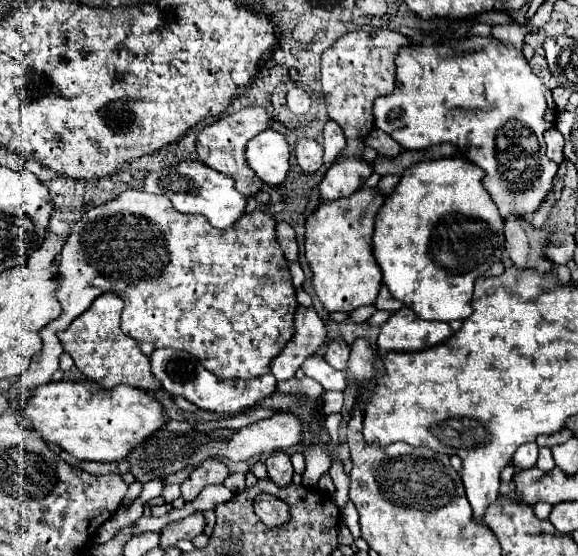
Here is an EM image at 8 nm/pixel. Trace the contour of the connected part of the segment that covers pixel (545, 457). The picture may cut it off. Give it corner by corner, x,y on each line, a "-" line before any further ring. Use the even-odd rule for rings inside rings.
547,447
539,449
537,467
539,467
539,469
545,469
545,471
549,471
549,469
555,467
555,461
553,461
553,455
551,455
551,449
547,449

